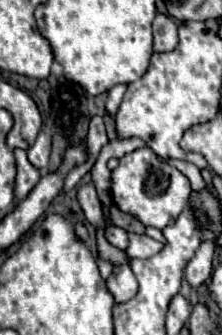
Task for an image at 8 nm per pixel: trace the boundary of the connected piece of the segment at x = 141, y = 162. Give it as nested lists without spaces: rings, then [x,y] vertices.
[[[137,148],[131,154],[125,154],[119,160],[119,166],[111,172],[111,196],[119,210],[133,214],[145,226],[165,228],[177,220],[177,216],[185,210],[185,202],[189,202],[191,186],[189,180],[169,166],[161,162],[151,148]]]

